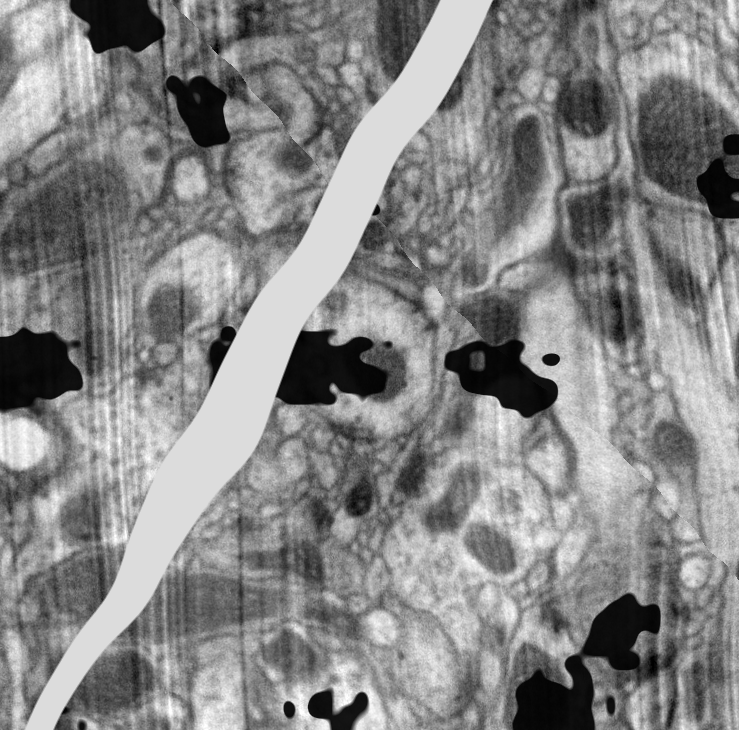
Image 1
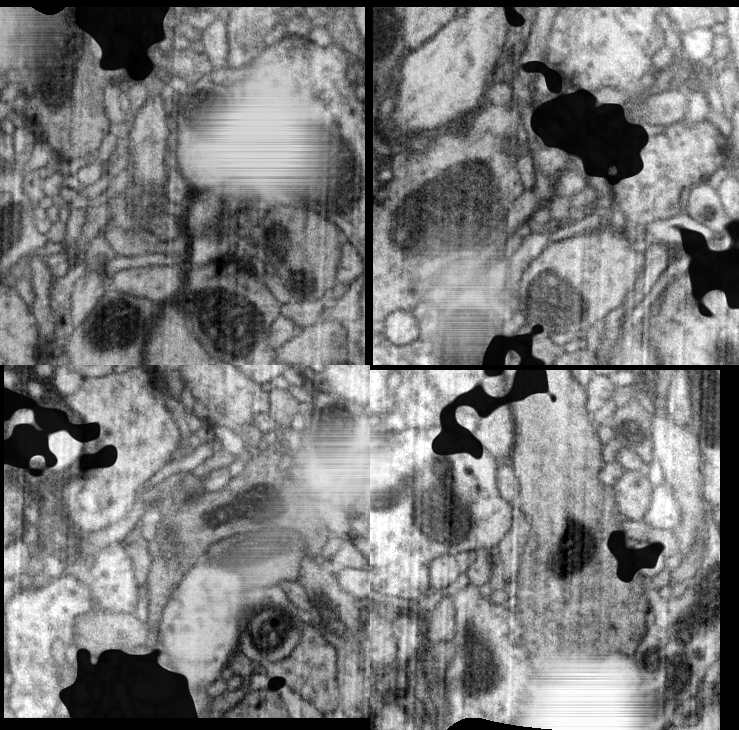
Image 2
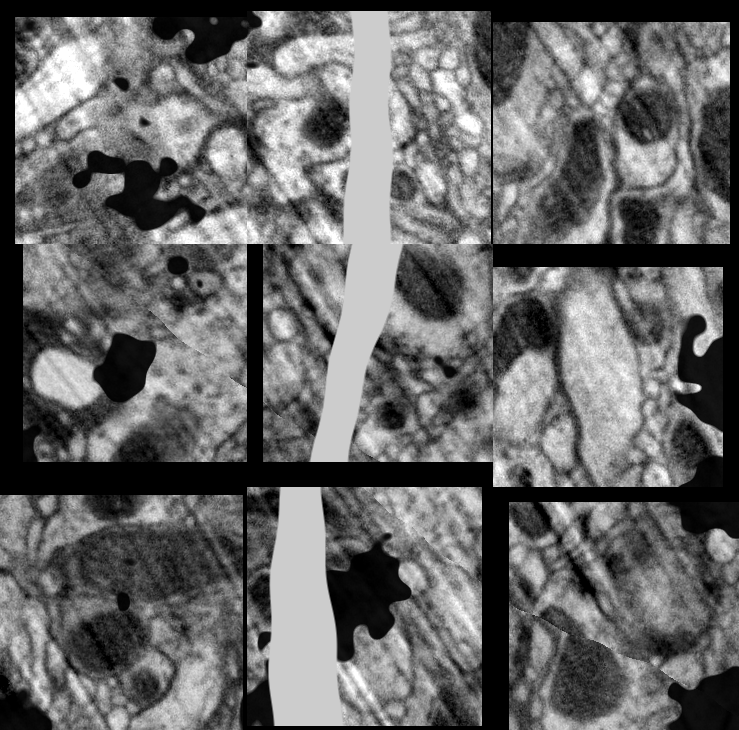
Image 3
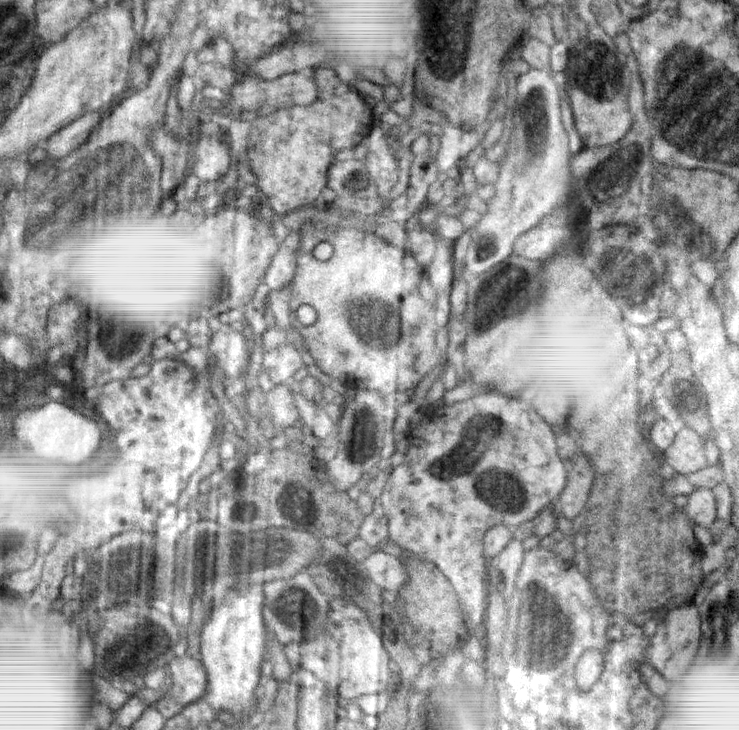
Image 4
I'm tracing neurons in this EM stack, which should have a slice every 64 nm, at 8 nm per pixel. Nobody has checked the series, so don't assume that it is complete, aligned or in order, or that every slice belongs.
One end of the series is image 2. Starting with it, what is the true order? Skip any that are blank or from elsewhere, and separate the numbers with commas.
2, 4, 1, 3

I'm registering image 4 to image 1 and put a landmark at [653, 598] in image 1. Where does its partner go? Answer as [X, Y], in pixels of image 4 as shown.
[665, 535]

